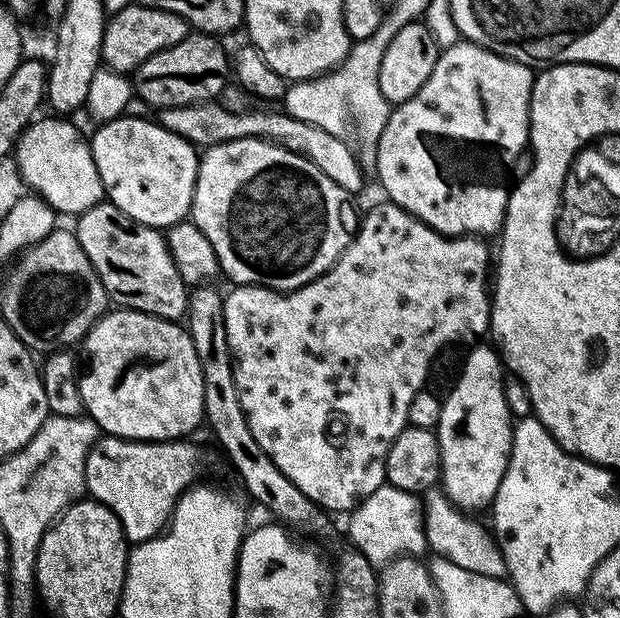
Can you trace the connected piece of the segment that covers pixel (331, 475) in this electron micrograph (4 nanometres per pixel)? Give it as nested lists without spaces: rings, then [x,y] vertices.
[[[383,203],[370,209],[368,217],[359,221],[356,235],[333,268],[308,284],[294,288],[291,292],[277,292],[274,288],[259,286],[236,286],[224,298],[226,338],[232,355],[234,382],[238,386],[238,402],[242,402],[242,410],[254,439],[258,446],[262,446],[262,450],[266,450],[274,466],[278,466],[278,470],[282,470],[282,474],[286,474],[286,478],[290,478],[290,482],[302,490],[302,494],[332,514],[352,512],[360,501],[386,484],[386,454],[394,438],[408,424],[410,398],[414,398],[414,394],[425,387],[424,379],[428,376],[428,367],[436,351],[447,344],[479,341],[483,337],[480,335],[484,331],[487,333],[490,328],[490,264],[488,268],[488,248],[484,245],[487,243],[479,236],[444,236],[398,205]]]

